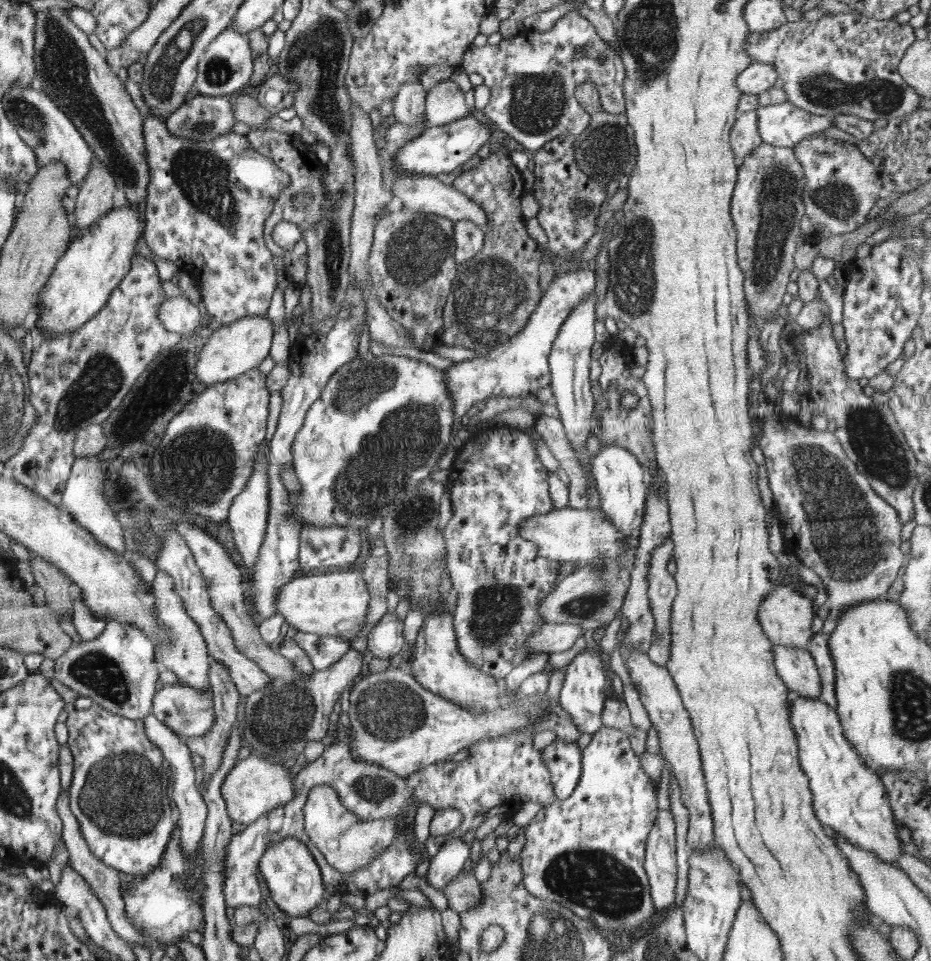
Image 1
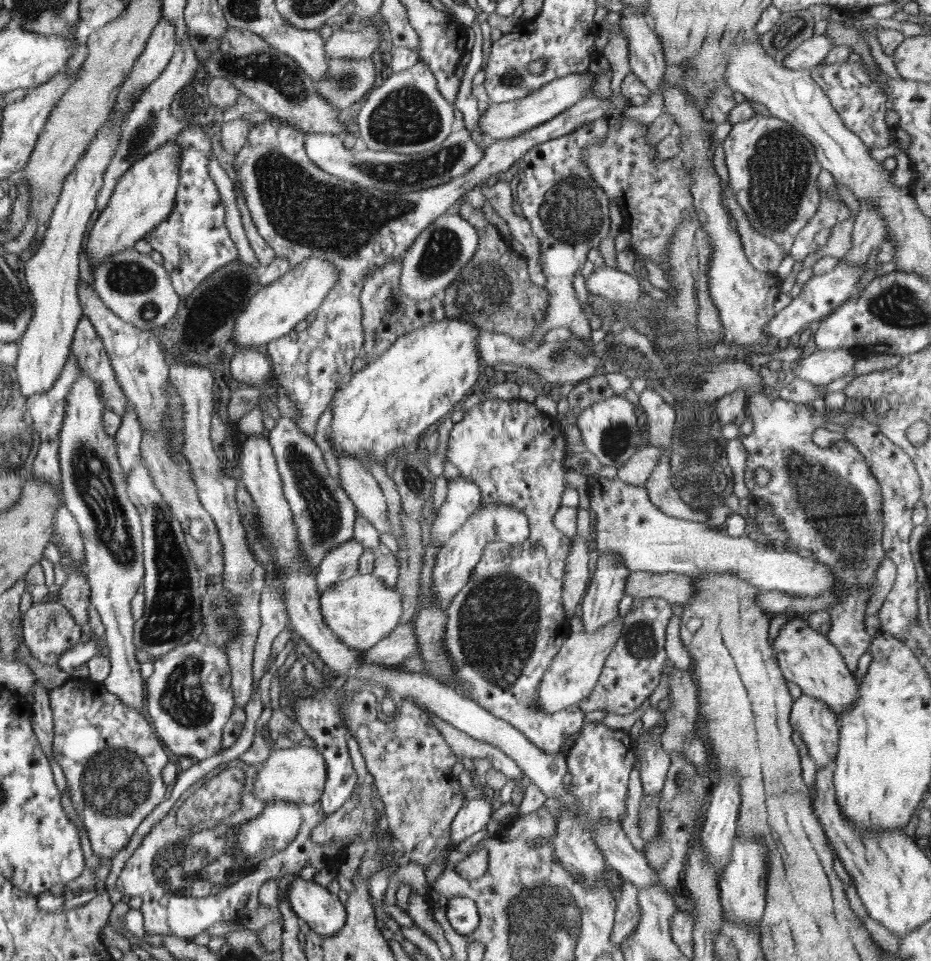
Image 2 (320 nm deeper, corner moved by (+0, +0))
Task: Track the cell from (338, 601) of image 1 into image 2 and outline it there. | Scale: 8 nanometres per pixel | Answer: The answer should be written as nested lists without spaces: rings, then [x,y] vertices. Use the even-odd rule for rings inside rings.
[[[359,573],[343,580],[320,594],[321,613],[324,621],[340,639],[356,650],[366,651],[379,640],[386,638],[398,625],[400,614],[405,609],[401,594],[386,586],[372,573]]]

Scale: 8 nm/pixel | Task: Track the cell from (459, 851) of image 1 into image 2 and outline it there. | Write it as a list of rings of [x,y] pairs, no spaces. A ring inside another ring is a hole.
[[[488,791],[485,798],[463,800],[462,808],[451,824],[451,840],[456,843],[456,846],[468,836],[480,832],[490,822],[490,816],[493,814],[490,796],[491,792]]]

